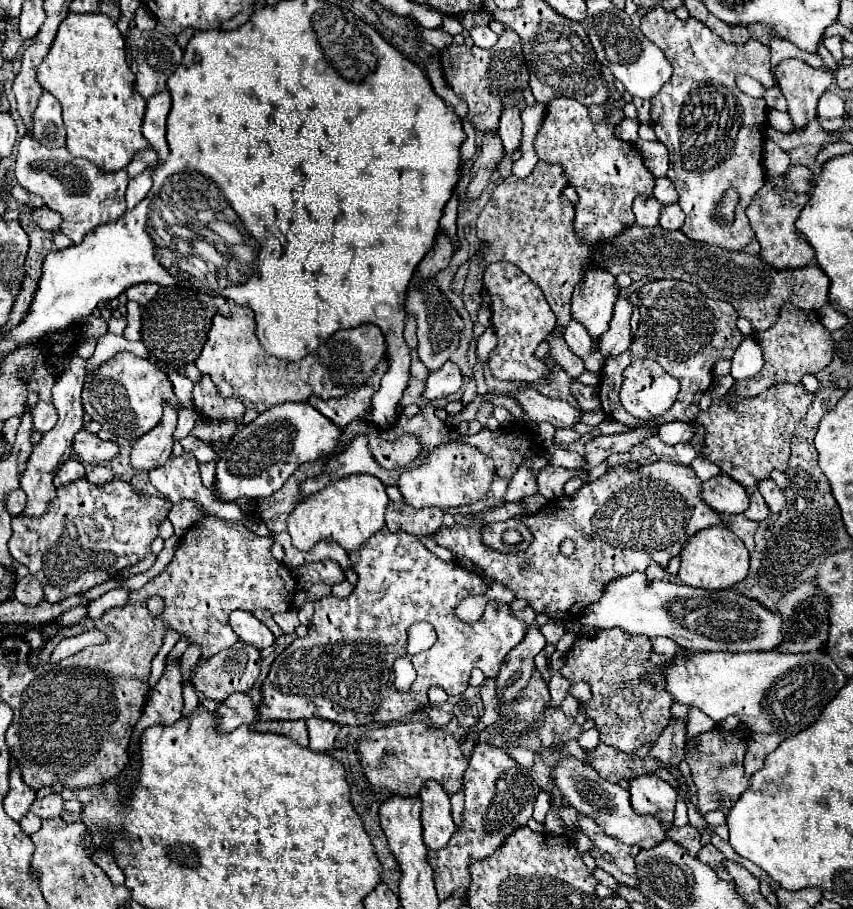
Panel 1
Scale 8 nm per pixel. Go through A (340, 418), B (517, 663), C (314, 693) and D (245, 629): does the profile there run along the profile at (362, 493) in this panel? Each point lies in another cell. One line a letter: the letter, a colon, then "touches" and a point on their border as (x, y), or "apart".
A: apart
B: apart
C: touches (367, 540)
D: apart

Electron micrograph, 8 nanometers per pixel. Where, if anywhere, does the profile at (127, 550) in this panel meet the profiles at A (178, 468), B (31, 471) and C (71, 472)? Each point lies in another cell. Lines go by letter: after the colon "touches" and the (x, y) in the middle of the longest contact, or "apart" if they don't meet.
A: touches (167, 498)
B: touches (46, 511)
C: touches (71, 481)

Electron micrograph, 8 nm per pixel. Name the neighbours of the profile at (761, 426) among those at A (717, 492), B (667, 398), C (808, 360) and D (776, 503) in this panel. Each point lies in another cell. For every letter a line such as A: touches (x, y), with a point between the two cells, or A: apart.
A: touches (736, 480)
B: apart
C: touches (764, 389)
D: touches (761, 479)

